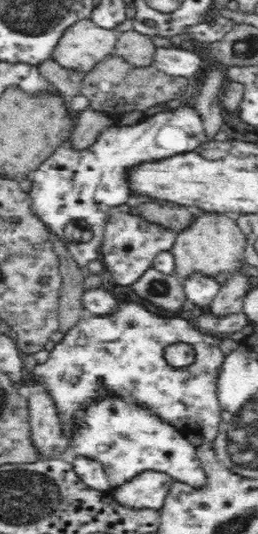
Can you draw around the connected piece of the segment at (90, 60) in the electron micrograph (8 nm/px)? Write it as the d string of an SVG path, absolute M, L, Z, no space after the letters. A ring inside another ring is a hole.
M93 19L80 20L60 38L52 58L61 66L87 74L116 49L119 32L97 26Z

